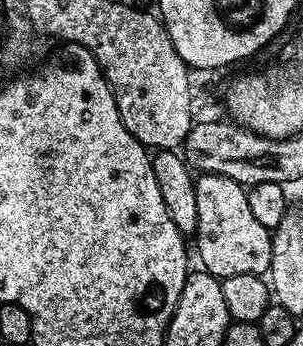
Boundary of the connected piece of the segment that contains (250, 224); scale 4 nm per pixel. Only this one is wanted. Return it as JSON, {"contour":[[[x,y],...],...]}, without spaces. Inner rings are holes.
{"contour":[[[201,174],[196,183],[199,224],[195,241],[197,254],[201,257],[200,265],[220,279],[244,274],[268,275],[273,235],[255,220],[246,187],[218,174]]]}

